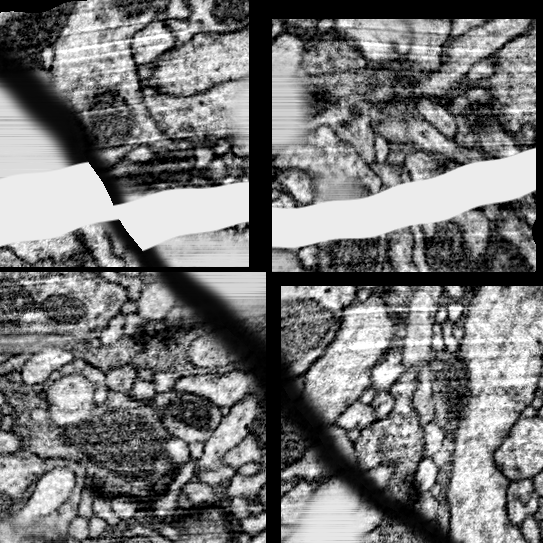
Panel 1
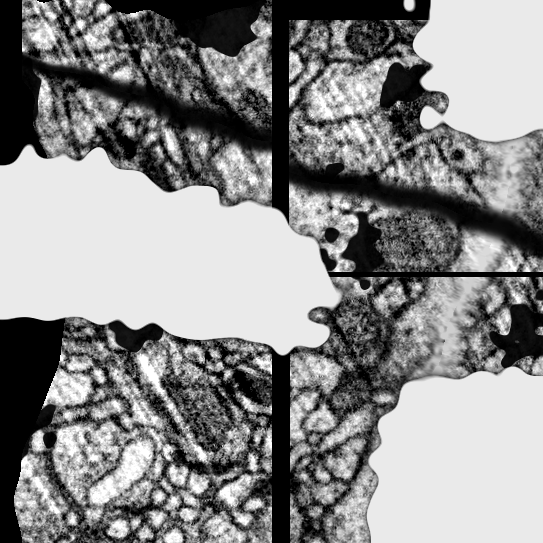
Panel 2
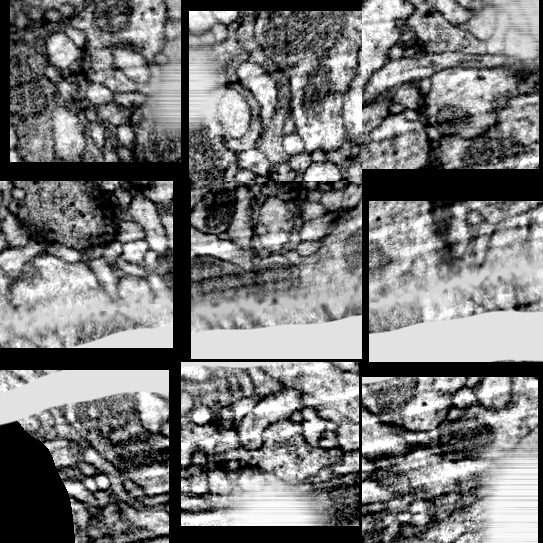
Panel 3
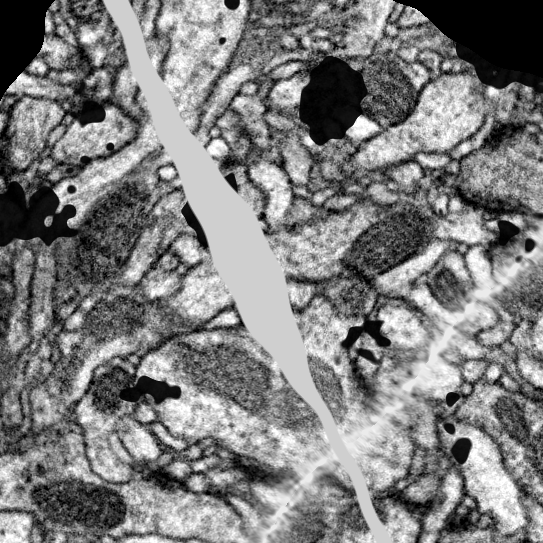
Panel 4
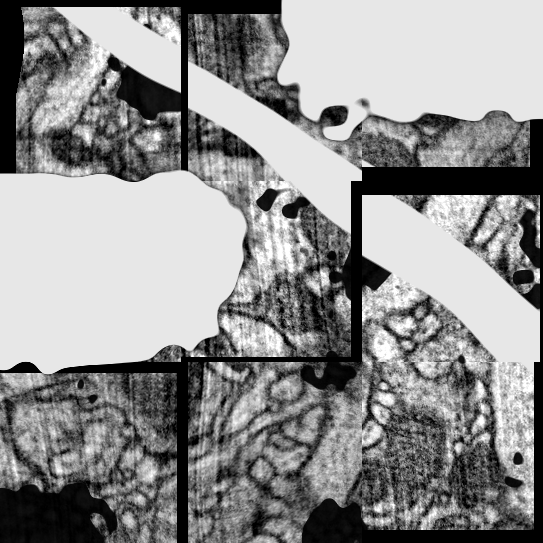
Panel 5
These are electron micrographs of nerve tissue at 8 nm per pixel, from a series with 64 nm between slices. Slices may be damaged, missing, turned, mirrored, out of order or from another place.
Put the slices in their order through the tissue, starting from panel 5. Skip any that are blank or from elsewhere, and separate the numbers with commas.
5, 2, 1, 3, 4

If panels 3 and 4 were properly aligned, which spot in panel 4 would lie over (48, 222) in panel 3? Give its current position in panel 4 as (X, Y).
(503, 148)

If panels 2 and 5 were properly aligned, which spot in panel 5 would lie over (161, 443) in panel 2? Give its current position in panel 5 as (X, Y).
(119, 424)

